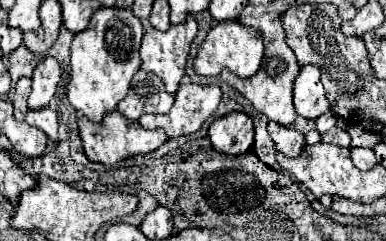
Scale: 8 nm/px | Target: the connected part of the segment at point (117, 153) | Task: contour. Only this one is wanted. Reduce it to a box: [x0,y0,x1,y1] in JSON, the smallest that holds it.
[77,109,167,165]

